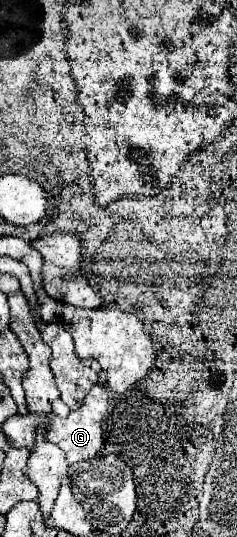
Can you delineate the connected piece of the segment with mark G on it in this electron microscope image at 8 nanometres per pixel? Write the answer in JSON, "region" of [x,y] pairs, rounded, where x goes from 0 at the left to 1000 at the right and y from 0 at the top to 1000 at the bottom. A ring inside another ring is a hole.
{"region":[[[397,717],[380,724],[380,732],[363,736],[363,747],[346,750],[338,762],[295,765],[287,777],[245,777],[219,773],[219,795],[194,806],[194,818],[236,825],[287,851],[287,862],[329,862],[354,855],[388,855],[422,844],[430,829],[439,829],[439,814],[430,814],[430,788],[456,773],[456,724],[439,717]]]}

